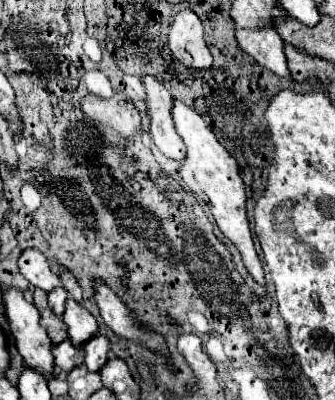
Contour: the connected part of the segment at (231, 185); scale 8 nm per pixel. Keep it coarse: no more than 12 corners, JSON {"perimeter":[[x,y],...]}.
{"perimeter":[[174,102],[186,144],[180,184],[202,198],[218,228],[266,286],[246,216],[238,162],[202,116]]}

